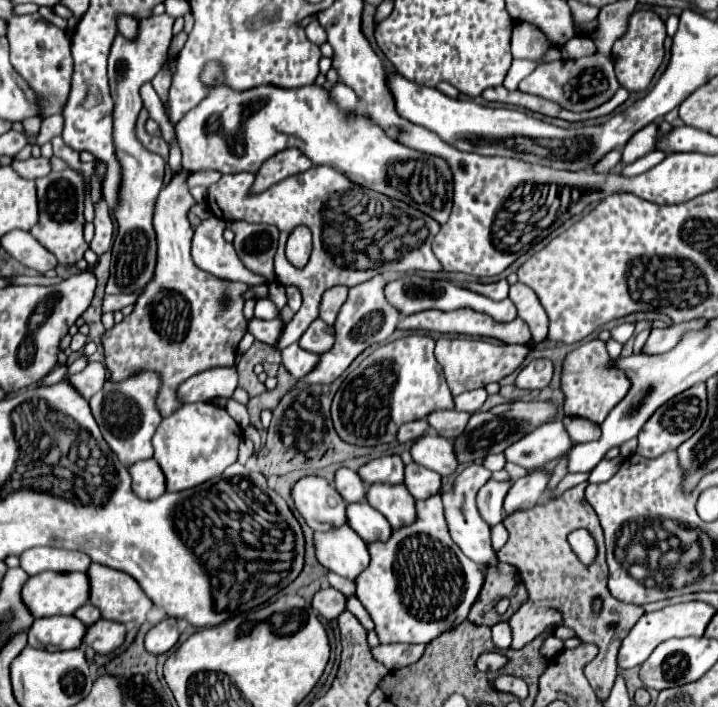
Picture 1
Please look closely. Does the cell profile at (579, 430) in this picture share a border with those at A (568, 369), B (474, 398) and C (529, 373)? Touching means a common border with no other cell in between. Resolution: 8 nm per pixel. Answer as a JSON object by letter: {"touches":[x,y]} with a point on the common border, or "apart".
{"A":{"touches":[583,418]},"B":"apart","C":"apart"}

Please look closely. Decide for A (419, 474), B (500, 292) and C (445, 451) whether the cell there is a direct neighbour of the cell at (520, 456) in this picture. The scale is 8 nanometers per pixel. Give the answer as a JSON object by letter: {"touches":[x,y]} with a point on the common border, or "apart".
{"A":"apart","B":"apart","C":"apart"}

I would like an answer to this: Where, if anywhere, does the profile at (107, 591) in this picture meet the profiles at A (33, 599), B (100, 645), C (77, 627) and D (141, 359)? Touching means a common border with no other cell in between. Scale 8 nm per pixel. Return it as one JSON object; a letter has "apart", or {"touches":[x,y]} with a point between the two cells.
{"A":{"touches":[89,585]},"B":{"touches":[111,620]},"C":"apart","D":"apart"}

